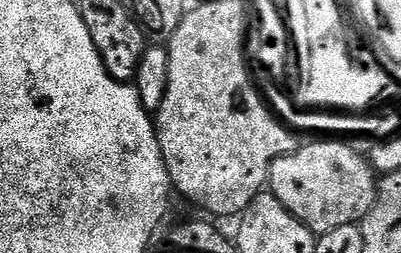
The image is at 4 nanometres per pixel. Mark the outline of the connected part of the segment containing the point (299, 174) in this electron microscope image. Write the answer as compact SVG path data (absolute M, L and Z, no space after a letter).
M316 139L313 145L301 144L296 152L272 164L270 191L300 220L319 235L334 227L363 222L372 212L378 196L378 174L359 148L342 141Z

